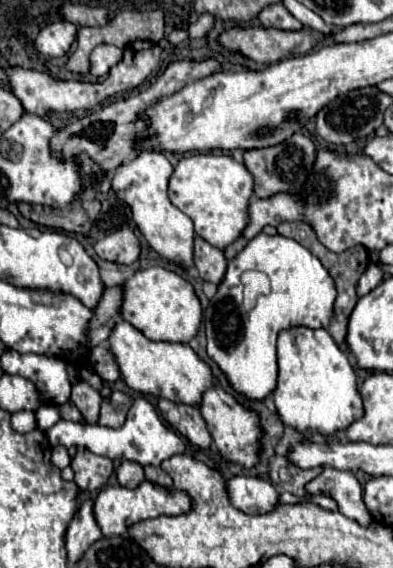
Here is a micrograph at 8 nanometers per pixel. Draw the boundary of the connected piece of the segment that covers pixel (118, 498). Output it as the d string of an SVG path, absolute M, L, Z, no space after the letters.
M144 481L138 485L138 489L126 489L126 487L104 487L98 497L94 499L94 517L104 537L108 535L122 535L126 533L134 523L140 523L144 519L152 519L158 515L178 515L190 511L190 499L182 491L170 491L164 487L158 487L150 481Z

